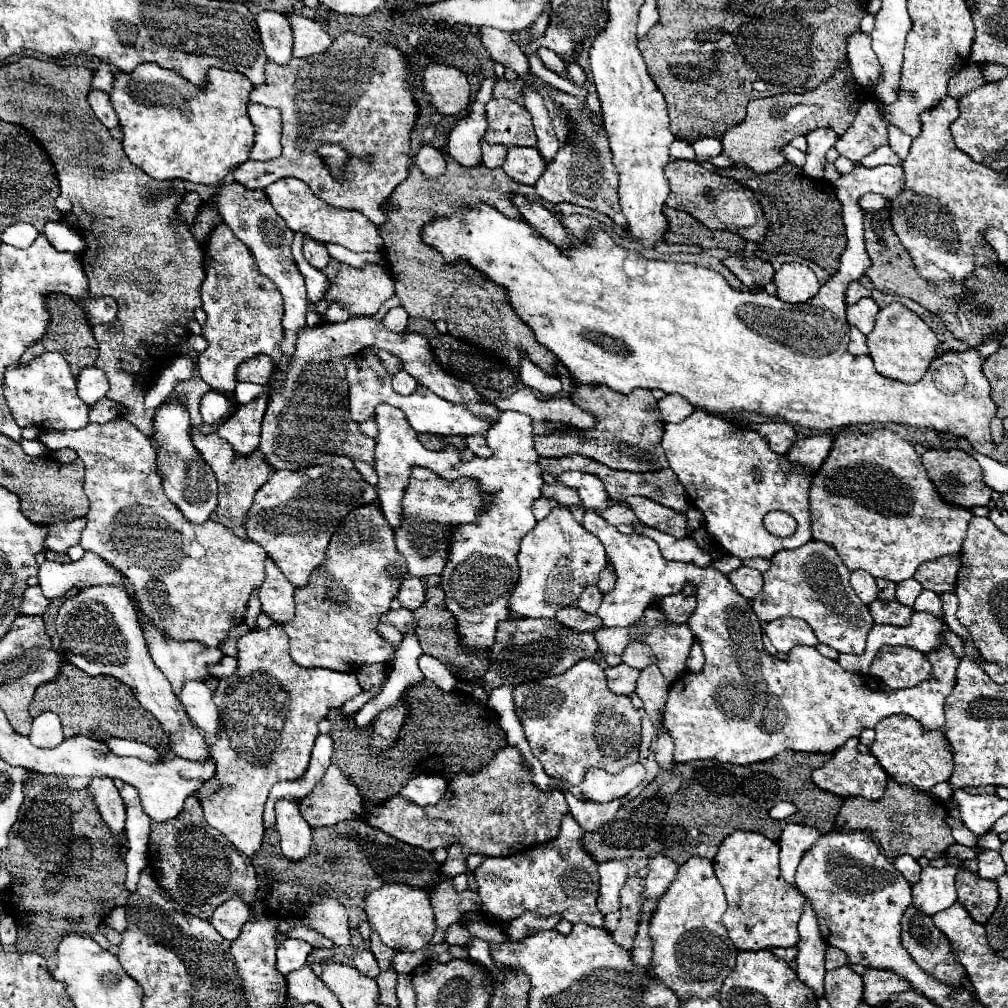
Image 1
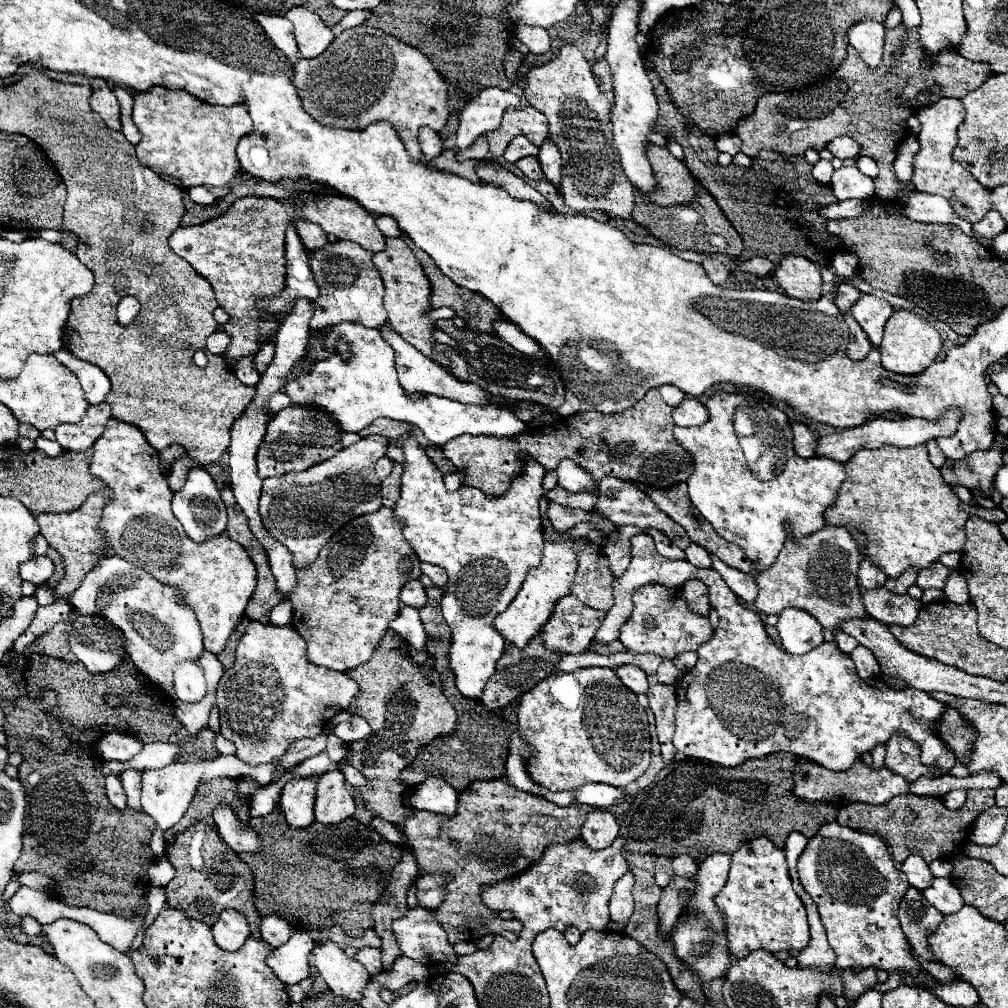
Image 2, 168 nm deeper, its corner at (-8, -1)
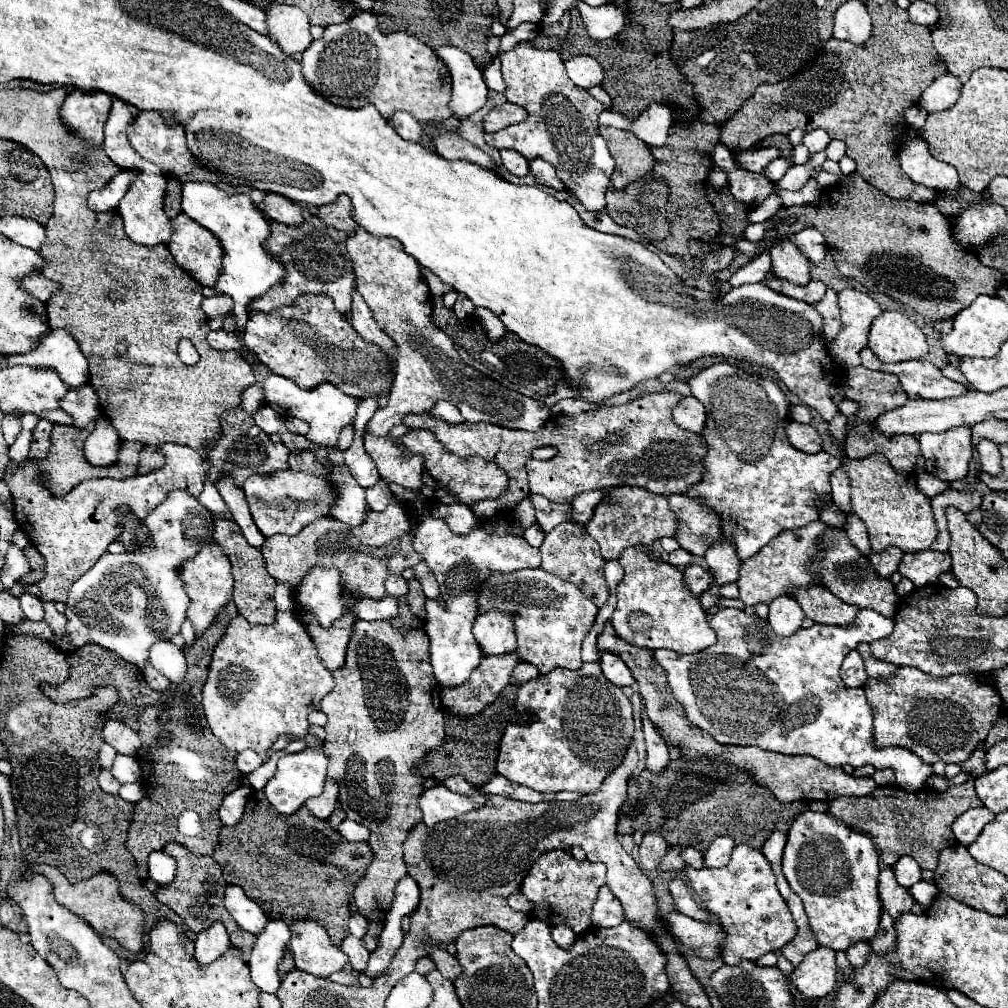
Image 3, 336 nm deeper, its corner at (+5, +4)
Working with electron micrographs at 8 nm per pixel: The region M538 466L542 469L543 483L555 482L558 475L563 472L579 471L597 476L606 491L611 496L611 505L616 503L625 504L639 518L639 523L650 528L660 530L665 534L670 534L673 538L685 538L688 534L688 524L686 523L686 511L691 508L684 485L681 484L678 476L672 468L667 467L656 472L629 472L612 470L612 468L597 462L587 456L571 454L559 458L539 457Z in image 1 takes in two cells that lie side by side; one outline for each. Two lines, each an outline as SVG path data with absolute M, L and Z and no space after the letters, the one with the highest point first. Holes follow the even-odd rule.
M571 454L559 458L539 457L537 464L540 466L540 469L542 469L543 483L557 481L558 475L563 472L586 472L587 474L597 476L600 481L602 481L602 484L606 487L606 491L608 491L608 494L613 500L627 500L629 496L633 495L645 496L645 498L649 498L649 500L654 500L663 506L668 506L668 508L672 508L672 510L677 510L677 512L681 513L685 513L692 506L689 502L688 496L686 496L684 485L681 484L678 476L676 476L674 470L670 467L656 472L612 470L612 468L603 464L603 462L597 462L595 459L580 454Z
M633 495L627 500L613 500L611 505L616 503L625 504L639 518L639 523L650 528L670 534L673 538L685 538L688 534L686 513L677 512L668 506L663 506L645 496Z

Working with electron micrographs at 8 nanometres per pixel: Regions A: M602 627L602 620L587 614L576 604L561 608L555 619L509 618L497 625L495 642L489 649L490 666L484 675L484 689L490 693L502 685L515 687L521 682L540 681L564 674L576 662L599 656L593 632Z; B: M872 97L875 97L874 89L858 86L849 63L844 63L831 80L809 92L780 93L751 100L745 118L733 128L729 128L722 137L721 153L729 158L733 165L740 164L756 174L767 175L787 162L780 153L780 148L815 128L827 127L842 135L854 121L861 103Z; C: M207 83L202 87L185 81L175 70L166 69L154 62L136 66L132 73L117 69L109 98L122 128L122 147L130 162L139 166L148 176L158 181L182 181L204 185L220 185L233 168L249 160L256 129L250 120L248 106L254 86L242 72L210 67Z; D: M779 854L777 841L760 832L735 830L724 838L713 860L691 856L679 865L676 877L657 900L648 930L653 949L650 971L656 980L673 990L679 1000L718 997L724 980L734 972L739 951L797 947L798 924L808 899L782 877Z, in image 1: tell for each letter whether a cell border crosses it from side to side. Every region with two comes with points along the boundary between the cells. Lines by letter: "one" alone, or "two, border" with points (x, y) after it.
A: two, border (555, 619), (572, 629), (592, 633)
B: one
C: one
D: two, border (713, 860), (713, 871), (724, 892), (726, 903), (721, 921), (731, 942), (739, 950)

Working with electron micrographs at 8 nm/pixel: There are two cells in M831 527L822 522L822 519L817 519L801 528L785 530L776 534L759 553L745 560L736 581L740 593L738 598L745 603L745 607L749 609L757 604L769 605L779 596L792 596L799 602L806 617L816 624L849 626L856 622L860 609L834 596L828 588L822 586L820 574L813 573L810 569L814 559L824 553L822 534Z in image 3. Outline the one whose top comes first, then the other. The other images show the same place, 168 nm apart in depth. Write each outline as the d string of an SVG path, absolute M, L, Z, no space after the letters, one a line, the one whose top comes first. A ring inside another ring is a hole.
M817 519L801 528L785 530L776 534L759 553L745 560L736 581L740 593L738 598L745 603L745 607L749 609L757 604L769 605L779 596L792 596L795 590L822 585L820 574L813 573L810 567L814 559L824 553L822 534L831 527L822 522L822 519Z
M822 585L795 590L792 597L799 602L806 617L816 624L849 626L856 622L860 609L834 596Z

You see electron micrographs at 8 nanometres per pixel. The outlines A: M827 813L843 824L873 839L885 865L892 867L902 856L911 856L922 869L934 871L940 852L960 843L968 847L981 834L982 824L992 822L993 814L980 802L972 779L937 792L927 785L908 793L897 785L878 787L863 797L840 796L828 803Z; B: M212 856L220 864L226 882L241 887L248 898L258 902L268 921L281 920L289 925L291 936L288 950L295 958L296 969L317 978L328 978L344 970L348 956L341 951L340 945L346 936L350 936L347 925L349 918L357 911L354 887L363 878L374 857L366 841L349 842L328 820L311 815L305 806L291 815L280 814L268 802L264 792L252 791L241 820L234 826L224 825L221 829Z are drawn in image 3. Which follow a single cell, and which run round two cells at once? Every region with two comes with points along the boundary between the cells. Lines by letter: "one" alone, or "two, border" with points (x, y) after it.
A: two, border (982, 806), (969, 807), (952, 823), (952, 834), (958, 842)
B: two, border (289, 925), (294, 920), (312, 919), (324, 929), (330, 939), (339, 947)

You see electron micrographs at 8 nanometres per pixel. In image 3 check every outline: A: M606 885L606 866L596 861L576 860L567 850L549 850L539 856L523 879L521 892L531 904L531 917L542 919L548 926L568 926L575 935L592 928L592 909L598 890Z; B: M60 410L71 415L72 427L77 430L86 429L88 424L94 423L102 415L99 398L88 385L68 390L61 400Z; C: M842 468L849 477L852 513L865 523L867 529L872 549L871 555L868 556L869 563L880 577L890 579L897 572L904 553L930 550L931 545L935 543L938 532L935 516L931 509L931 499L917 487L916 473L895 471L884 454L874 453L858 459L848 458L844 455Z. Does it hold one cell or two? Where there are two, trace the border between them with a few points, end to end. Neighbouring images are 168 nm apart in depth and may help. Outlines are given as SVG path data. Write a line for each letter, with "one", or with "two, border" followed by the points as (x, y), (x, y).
A: one
B: one
C: two, border (872, 551), (881, 551), (889, 546), (895, 546), (904, 552)

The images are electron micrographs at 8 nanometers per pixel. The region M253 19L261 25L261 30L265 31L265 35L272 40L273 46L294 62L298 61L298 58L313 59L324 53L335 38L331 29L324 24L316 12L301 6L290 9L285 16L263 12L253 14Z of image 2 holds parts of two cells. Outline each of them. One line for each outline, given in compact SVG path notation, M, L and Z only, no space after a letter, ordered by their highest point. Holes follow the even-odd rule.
M296 6L285 14L292 23L295 41L298 46L298 58L313 59L326 51L335 36L324 24L321 17L305 7Z
M255 13L253 19L261 25L261 30L272 40L273 46L284 54L291 61L298 61L299 51L295 41L292 23L286 16L276 14Z

